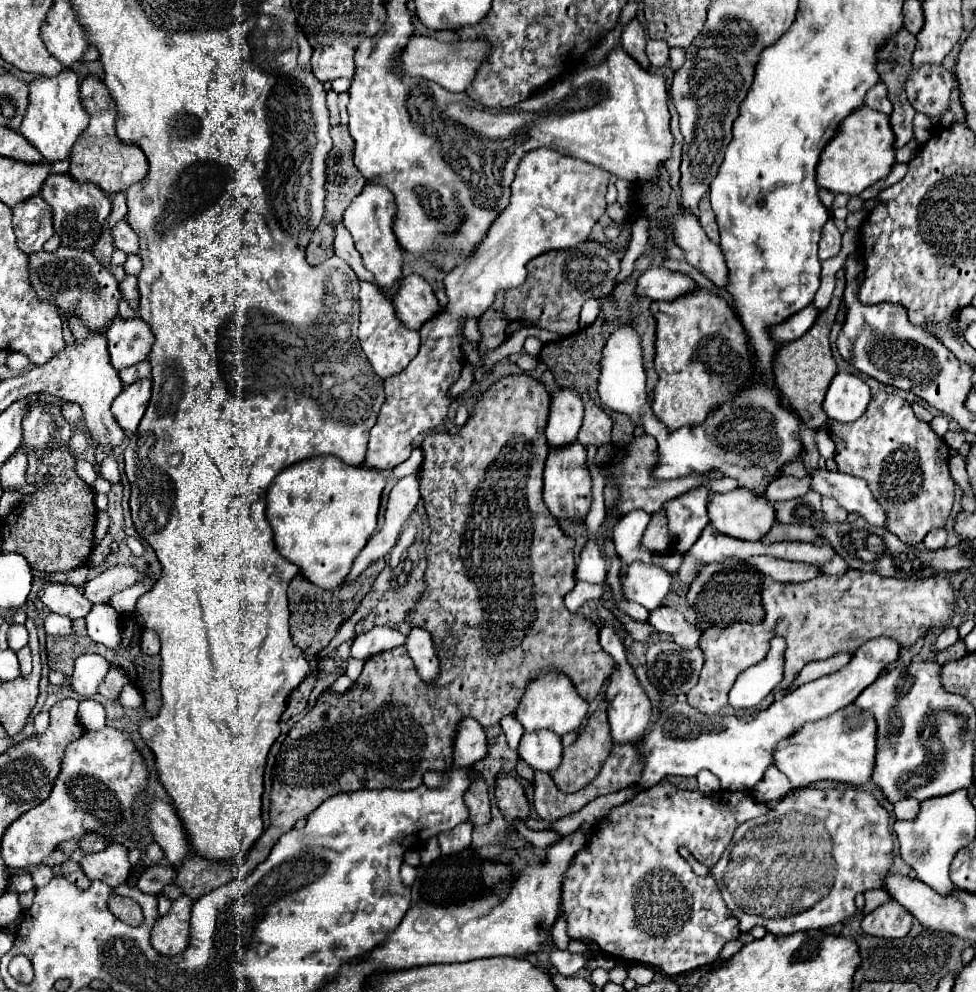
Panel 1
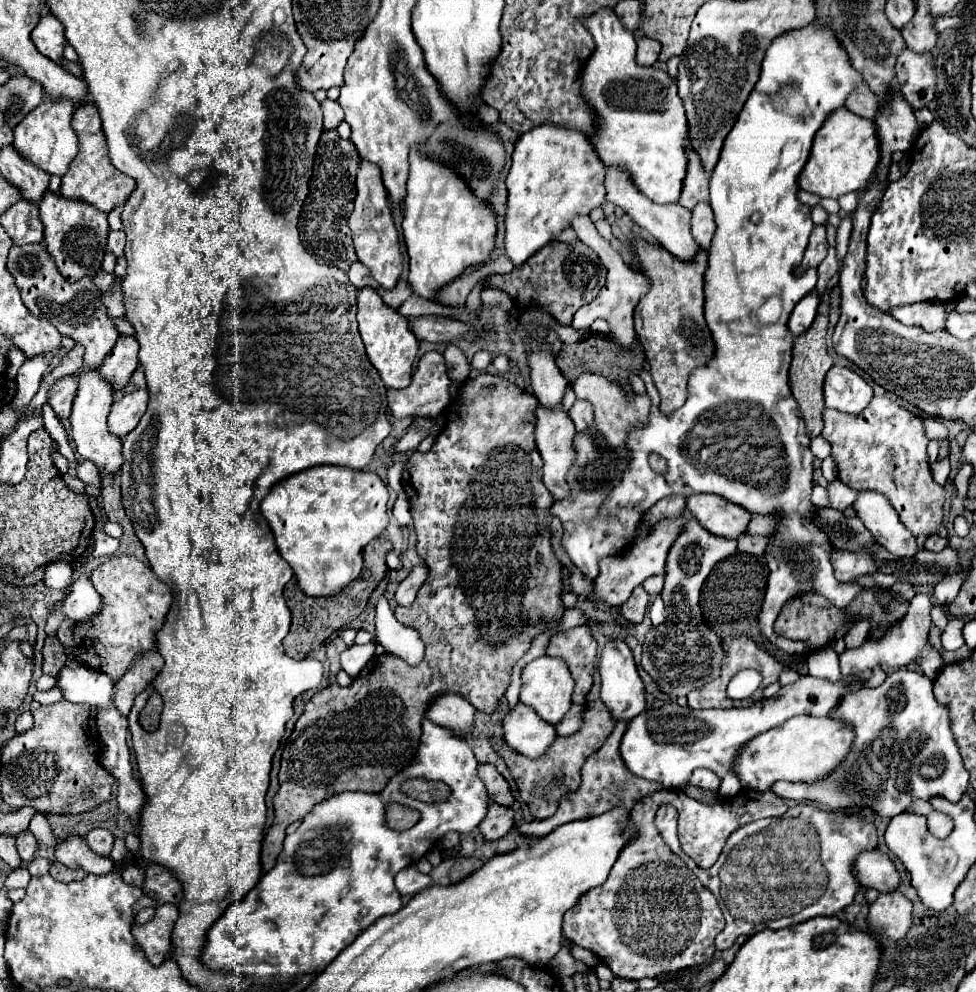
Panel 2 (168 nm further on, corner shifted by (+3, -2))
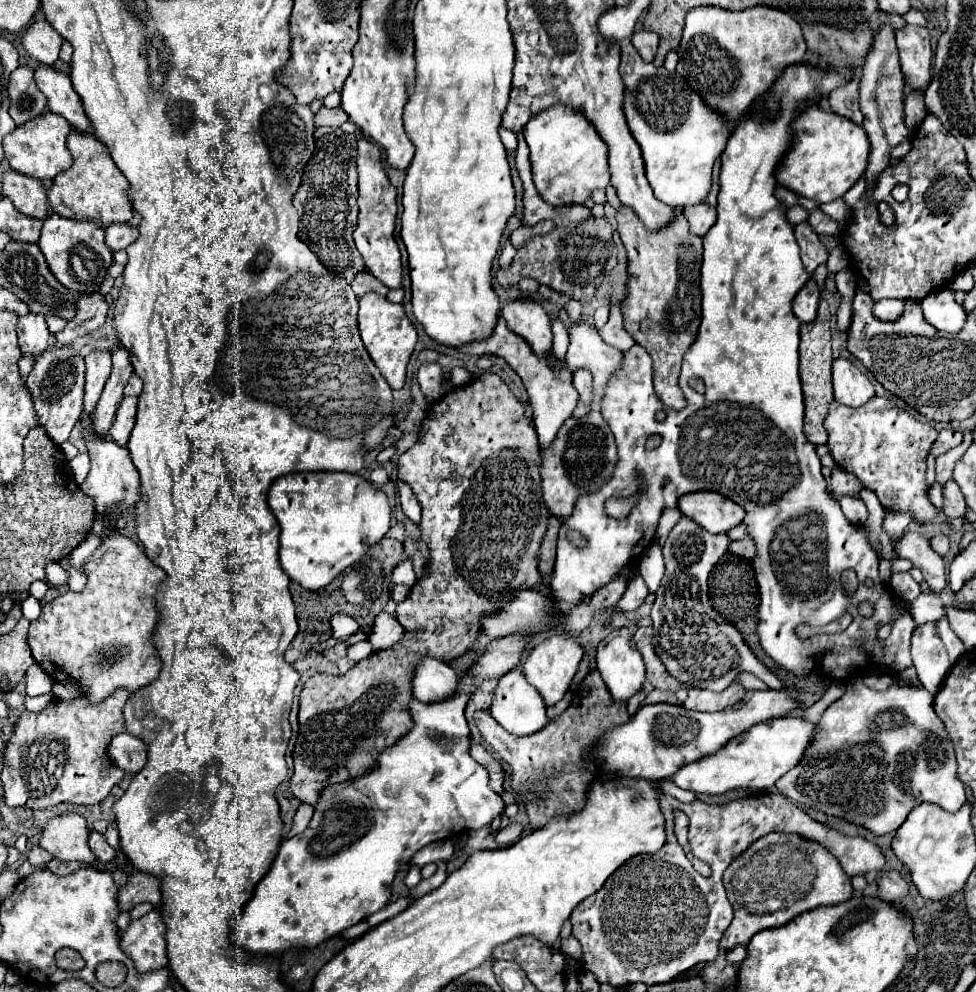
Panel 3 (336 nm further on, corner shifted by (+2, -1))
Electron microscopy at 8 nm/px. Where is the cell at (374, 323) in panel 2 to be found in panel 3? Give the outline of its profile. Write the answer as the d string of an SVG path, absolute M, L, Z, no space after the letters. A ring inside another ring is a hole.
M368 292L360 298L360 310L358 310L358 328L360 336L364 340L364 346L390 384L392 390L400 390L406 382L406 366L410 362L410 356L414 352L414 346L418 342L418 332L414 324L408 320L404 308L400 304L388 302L384 296L378 296L376 292Z

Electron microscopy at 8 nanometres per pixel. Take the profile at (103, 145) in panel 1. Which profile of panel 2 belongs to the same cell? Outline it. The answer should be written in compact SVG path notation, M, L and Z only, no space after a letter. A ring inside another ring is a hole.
M87 103L87 105L81 105L79 109L75 109L71 125L79 137L79 153L71 161L69 171L61 177L61 189L59 189L61 197L85 201L103 213L109 213L115 207L123 207L135 189L135 181L131 177L125 177L123 173L119 173L119 169L113 167L113 163L109 161L107 141L105 141L105 135L101 129L101 119L99 119L95 105Z

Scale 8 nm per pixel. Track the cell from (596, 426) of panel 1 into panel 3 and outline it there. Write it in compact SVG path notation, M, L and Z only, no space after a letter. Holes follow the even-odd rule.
M588 370L574 372L574 388L580 394L578 406L574 410L574 418L582 418L586 416L586 412L590 412L590 406L592 406L592 376Z

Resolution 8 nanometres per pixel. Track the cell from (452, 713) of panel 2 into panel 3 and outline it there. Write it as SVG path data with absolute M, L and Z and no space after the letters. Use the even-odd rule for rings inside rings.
M430 658L430 660L422 660L418 664L416 674L414 674L414 698L416 700L420 700L420 702L442 702L442 700L448 700L450 694L454 696L456 686L458 686L458 676L446 662Z

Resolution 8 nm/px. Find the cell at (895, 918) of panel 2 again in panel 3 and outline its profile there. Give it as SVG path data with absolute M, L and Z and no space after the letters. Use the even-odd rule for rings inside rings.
M882 872L880 880L878 880L878 896L884 902L890 904L898 904L900 900L904 900L908 896L908 884L906 880L898 874L898 872Z

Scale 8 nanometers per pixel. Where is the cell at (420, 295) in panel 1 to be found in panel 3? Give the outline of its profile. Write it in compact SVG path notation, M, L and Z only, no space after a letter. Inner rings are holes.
M498 318L492 334L486 340L458 346L458 350L466 352L466 354L478 354L478 356L480 354L494 354L494 356L504 358L512 366L512 370L522 378L522 382L528 390L528 396L530 396L528 402L534 410L534 428L538 434L540 448L542 450L550 448L550 444L556 440L558 430L562 428L564 420L568 420L572 416L576 402L578 402L578 392L574 392L574 386L572 386L572 372L566 368L566 364L556 366L556 360L552 354L550 354L550 358L538 360L536 354L530 350L530 346L520 336L516 336L514 332L508 330L508 326L502 318Z

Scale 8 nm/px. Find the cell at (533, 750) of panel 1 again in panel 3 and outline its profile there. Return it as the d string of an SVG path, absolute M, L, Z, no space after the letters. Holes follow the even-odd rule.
M510 670L500 678L490 708L492 718L514 736L530 736L548 722L546 704L520 670Z

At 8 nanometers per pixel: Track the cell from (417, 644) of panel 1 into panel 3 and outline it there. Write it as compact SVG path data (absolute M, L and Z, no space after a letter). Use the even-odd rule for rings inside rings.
M380 612L374 618L374 626L368 640L374 646L374 650L386 650L402 642L402 636L404 636L404 628L398 624L398 620L388 612Z

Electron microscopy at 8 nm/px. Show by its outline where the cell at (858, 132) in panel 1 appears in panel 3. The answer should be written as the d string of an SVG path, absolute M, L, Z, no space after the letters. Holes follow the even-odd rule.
M810 106L794 120L792 128L794 144L778 166L778 184L818 204L826 204L842 198L864 176L870 142L862 126L820 106Z

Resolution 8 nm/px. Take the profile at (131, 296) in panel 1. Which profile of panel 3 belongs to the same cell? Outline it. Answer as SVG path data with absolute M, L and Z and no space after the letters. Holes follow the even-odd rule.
M100 292L86 294L78 302L76 318L70 320L66 324L66 328L56 332L54 336L56 336L56 340L60 344L70 344L72 340L76 340L80 336L86 336L86 334L98 330L106 322L106 316L108 316L106 298Z

